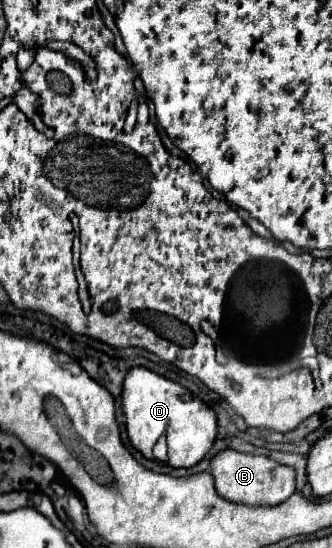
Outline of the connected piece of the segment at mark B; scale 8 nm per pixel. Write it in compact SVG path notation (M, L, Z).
M223 450L209 462L209 472L215 480L215 490L229 502L247 506L275 506L287 500L295 492L295 470L273 462L265 456L241 454L235 450Z

